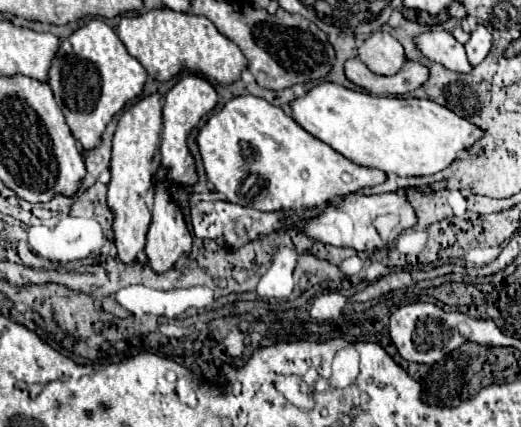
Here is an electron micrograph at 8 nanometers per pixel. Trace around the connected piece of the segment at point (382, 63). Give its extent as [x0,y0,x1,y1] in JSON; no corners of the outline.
[359,32,405,76]

